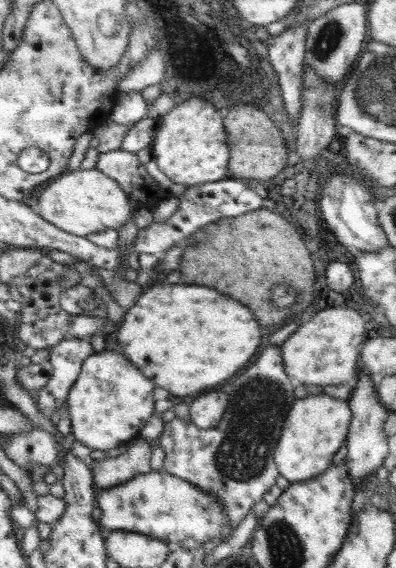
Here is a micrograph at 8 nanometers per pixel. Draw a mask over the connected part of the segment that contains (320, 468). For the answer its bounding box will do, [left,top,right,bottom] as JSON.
[275,391,352,483]

